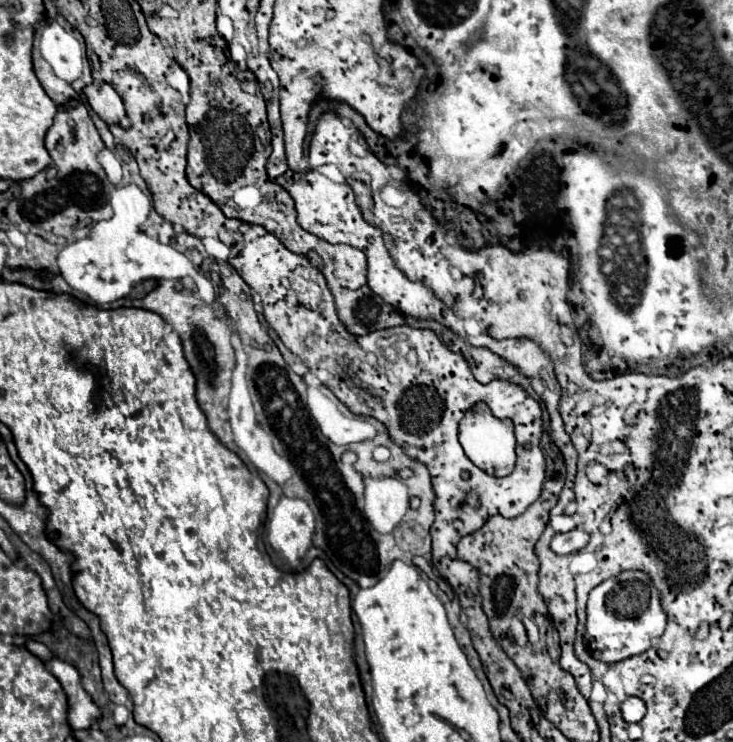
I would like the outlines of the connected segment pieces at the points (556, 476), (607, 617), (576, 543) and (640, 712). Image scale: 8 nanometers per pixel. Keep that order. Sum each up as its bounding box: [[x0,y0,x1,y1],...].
[[458,440,566,588],[586,570,666,664],[550,528,590,554],[622,698,646,722]]

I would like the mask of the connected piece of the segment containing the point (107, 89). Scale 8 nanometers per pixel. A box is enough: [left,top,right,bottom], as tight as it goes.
[84,82,126,124]

